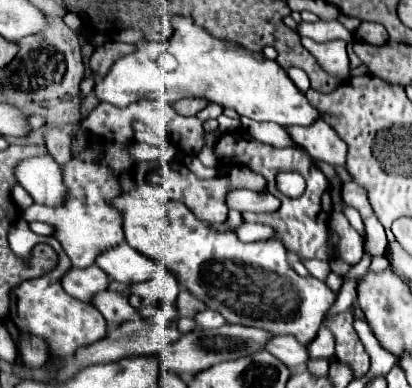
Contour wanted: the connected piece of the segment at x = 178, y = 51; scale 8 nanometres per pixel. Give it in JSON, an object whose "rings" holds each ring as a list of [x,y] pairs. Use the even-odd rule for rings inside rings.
{"rings":[[[170,18],[174,34],[168,42],[138,42],[138,52],[120,58],[106,78],[98,80],[94,94],[100,102],[114,106],[128,106],[142,98],[166,100],[174,104],[186,96],[208,98],[224,108],[234,108],[240,116],[258,122],[276,122],[288,126],[312,126],[322,118],[306,94],[302,94],[288,78],[286,70],[260,52],[250,52],[238,44],[212,38],[206,30],[198,28],[190,18]]]}

